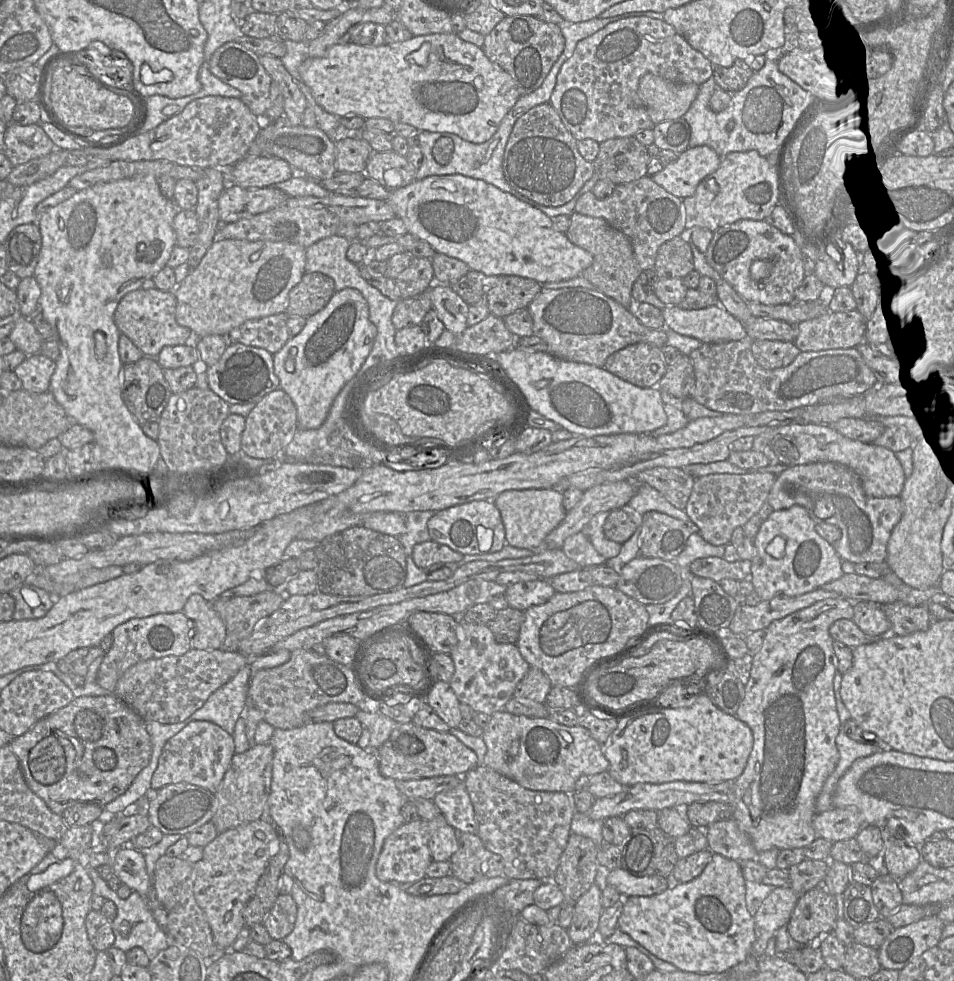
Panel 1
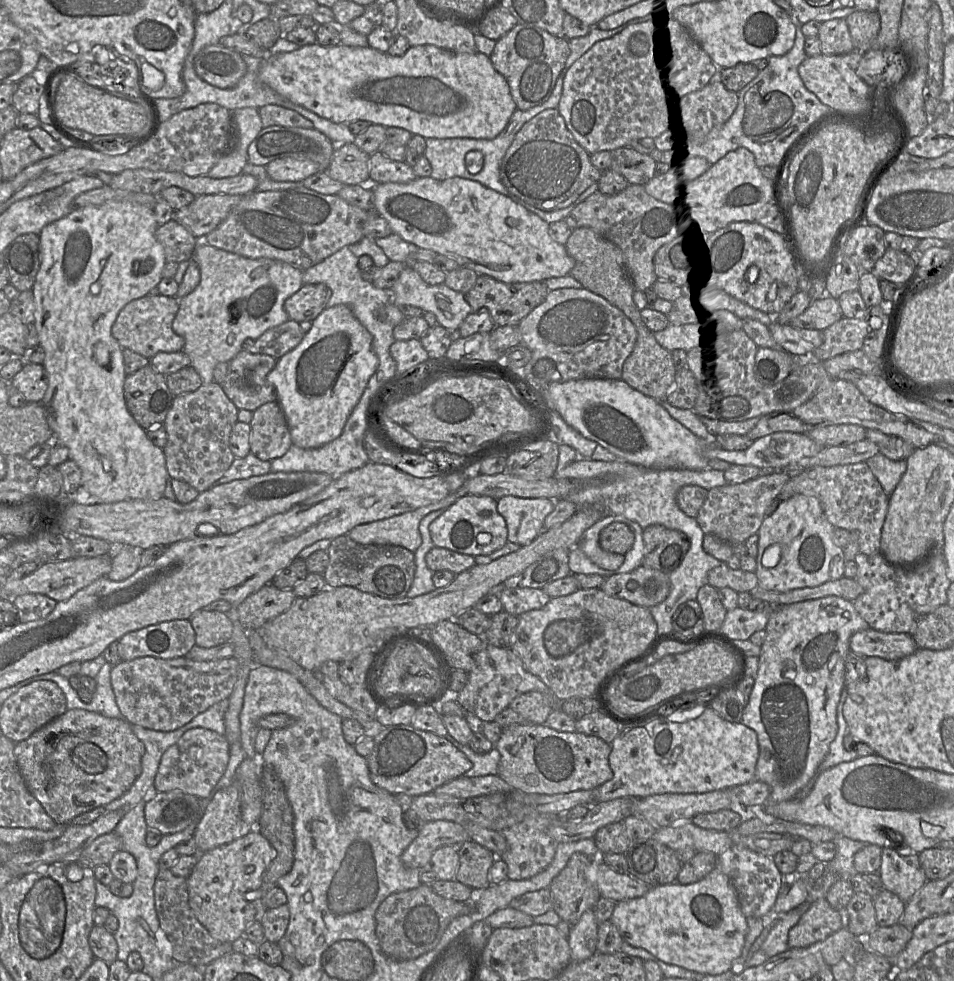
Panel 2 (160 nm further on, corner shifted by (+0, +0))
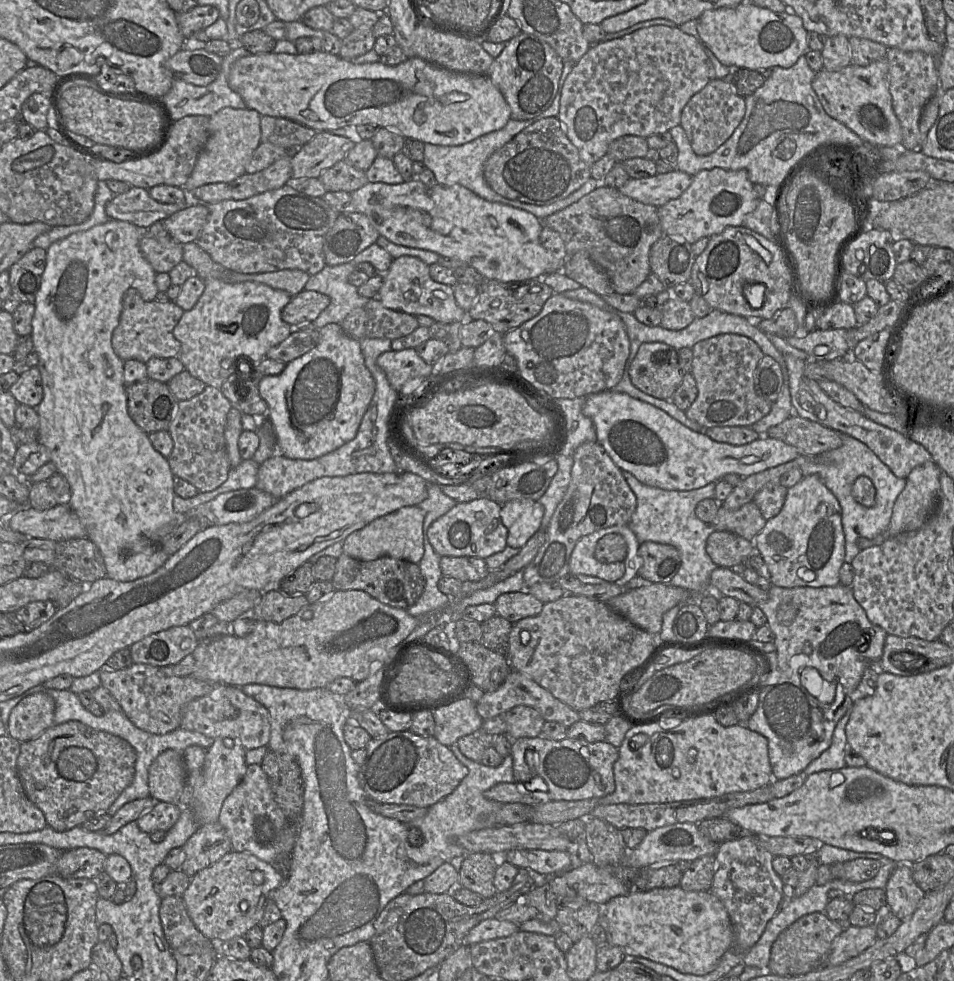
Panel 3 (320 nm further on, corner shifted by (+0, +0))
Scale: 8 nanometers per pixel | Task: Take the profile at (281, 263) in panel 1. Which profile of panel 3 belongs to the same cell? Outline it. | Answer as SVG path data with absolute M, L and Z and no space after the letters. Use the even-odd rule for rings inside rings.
M196 242L183 244L183 261L194 268L196 276L204 281L205 289L196 305L184 311L173 329L174 337L181 343L177 357L192 376L202 380L206 385L220 389L228 377L242 370L241 365L246 367L245 370L253 371L253 362L264 359L270 348L291 334L294 327L282 320L281 311L293 296L284 290L274 289L259 282L225 282L230 269L215 262Z

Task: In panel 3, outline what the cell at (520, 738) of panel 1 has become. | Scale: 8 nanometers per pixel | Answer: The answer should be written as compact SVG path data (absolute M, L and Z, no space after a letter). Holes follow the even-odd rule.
M540 736L520 738L512 742L511 755L515 783L519 783L529 790L538 803L598 798L611 794L615 790L613 765L619 757L619 751L618 748L606 741L590 743L570 738L557 741Z

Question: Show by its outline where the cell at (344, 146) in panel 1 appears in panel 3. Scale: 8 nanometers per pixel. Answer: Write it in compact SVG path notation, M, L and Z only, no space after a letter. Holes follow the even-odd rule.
M344 159L326 169L318 178L329 192L352 193L368 182L365 171L351 166Z

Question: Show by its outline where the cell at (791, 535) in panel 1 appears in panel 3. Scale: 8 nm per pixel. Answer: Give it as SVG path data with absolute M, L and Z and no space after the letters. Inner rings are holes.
M809 475L804 476L797 484L788 488L787 496L783 507L778 515L766 521L766 524L762 531L757 534L753 540L754 546L759 550L767 569L770 573L770 582L772 585L781 588L794 588L794 587L833 587L840 584L839 572L842 564L845 562L845 539L844 539L844 532L842 527L841 521L841 507L833 495L833 493L825 486L825 484L821 481L821 479L817 475ZM799 567L805 567L809 571L813 572L816 575L816 578L813 581L804 581L797 575L797 569Z

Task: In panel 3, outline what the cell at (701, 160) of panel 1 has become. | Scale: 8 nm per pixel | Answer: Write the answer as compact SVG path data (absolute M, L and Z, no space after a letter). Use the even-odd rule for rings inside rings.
M674 169L644 179L629 179L618 190L625 196L657 208L680 197L691 185L693 176Z

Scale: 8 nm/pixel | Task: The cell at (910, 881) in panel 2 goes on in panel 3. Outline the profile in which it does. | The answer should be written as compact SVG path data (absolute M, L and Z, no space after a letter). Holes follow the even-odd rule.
M897 864L885 886L887 909L901 921L919 906L925 892L915 883L911 865Z

